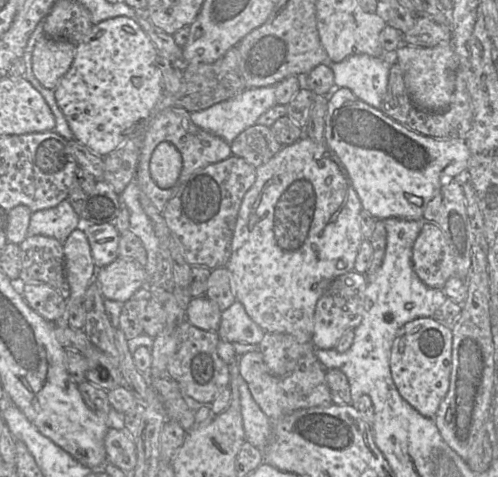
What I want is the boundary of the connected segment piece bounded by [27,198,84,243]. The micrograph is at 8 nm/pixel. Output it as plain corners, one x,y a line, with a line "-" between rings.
68,198
55,207
32,213
27,236
43,235
64,243
75,229
84,229

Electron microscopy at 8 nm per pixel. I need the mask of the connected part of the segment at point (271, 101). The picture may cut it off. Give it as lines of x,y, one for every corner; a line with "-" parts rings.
275,87
246,88
238,96
217,103
205,110
190,113
195,125
231,144
244,130
277,105

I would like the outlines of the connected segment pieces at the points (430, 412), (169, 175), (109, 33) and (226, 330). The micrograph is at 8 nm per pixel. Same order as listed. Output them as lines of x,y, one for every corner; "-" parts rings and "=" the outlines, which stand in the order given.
434,317
417,318
400,328
391,348
390,370
401,395
422,416
434,419
450,386
453,333
=
170,142
160,143
150,160
150,174
161,189
169,189
178,181
183,168
179,150
=
118,16
95,24
84,41
77,45
71,68
54,90
75,139
101,157
118,149
128,139
143,137
144,140
149,122
155,116
155,107
166,94
159,56
147,33
134,19
=
236,300
222,312
217,333
221,340
230,343
259,344
266,332
249,317
244,306

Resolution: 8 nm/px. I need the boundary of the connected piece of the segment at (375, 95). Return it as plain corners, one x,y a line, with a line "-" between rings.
367,54
351,55
339,63
327,62
334,73
334,84
337,88
348,88
354,95
368,105
381,109
388,90
391,59
394,55
372,57

